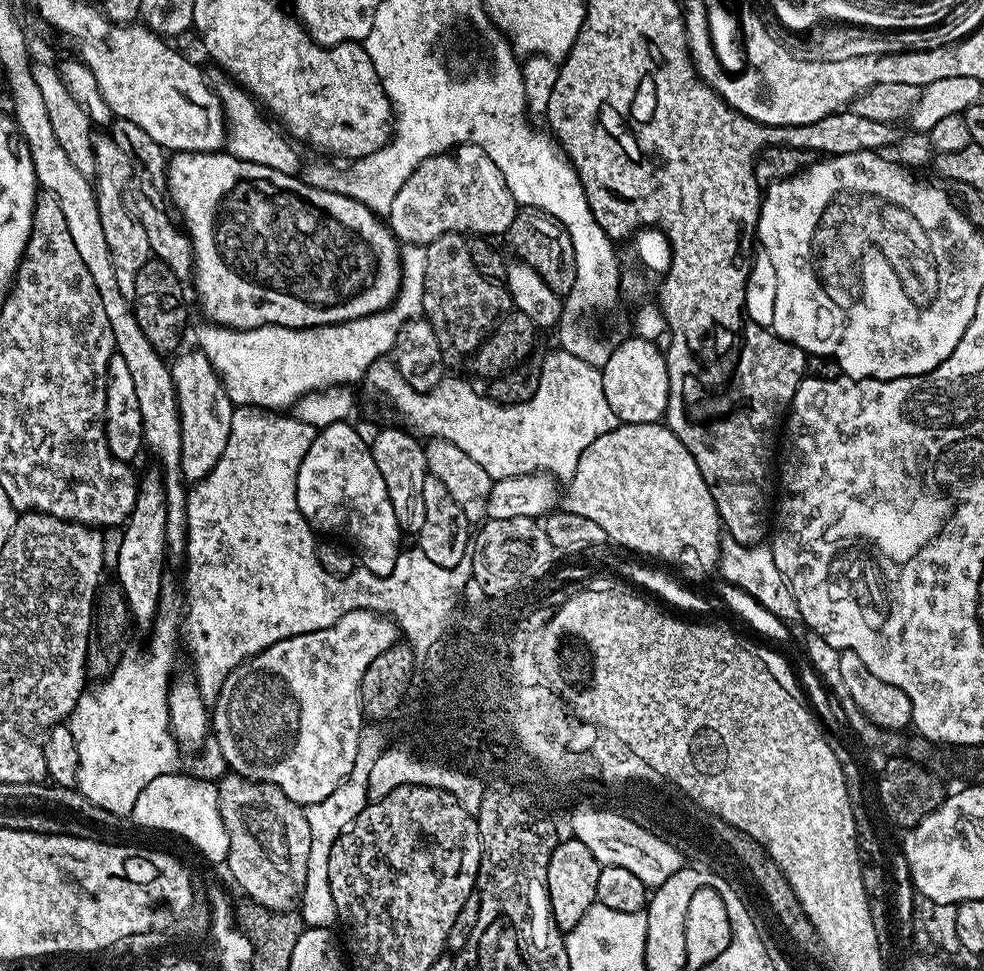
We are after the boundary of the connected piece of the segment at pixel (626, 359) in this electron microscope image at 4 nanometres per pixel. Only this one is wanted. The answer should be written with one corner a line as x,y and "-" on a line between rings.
629,335
613,347
610,358
600,369
606,402
621,424
659,424
668,411
668,362
659,343

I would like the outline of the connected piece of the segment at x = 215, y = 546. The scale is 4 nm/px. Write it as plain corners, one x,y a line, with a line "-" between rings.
237,407
235,411
233,411
232,421
230,422
230,438
226,442
226,450
222,450
222,458
218,458
218,466
214,466
214,470
210,470
210,474
206,478
197,480
191,485
188,494
188,541
184,547
183,555
183,559
185,561
188,560
188,565
186,565
184,568
184,596
186,599
188,599
188,605
186,605
184,608
184,640
186,643
188,643
189,650
192,651
192,660
194,663
196,663
196,673
194,673
194,679
199,687
200,693
204,695
205,701
215,701
217,694
219,694
219,692
222,690
222,682
230,674
230,670
234,670
239,664
249,660
251,656
256,656
262,650
266,650
270,646
274,646
274,642
282,642
291,636
306,634
307,632
313,632
314,630
322,630
326,626
330,626
334,622
338,622
338,618
342,618
342,614
347,612
350,607
350,601
348,601
349,581
339,576
332,576
318,562
318,554
316,553
316,545
318,540
314,535
314,529
311,524
306,522
306,518
298,510
298,498
296,497
296,479
298,478
298,470
302,466
302,458
306,454
306,450
310,450
310,446
314,442
317,431
317,428
312,425
307,425
306,422
297,420
295,415
292,414
281,414
279,411
269,410
267,408

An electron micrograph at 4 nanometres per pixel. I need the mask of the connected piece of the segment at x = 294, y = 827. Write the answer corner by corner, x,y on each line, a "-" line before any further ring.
227,774
216,784
216,793
218,794
218,806
222,814
222,822
226,826
226,834
230,834
230,850
226,861
226,869
230,875
236,879
238,887
244,891
243,895
247,899
258,902
263,908
268,908
271,912
287,912
299,901
300,893
304,891
304,883
306,882
306,862
310,858
310,822
306,822
306,814
301,805
295,804
290,798
286,798
286,794
282,794
282,790
278,790
278,786
273,784
262,784
258,780
248,780
244,776
235,774

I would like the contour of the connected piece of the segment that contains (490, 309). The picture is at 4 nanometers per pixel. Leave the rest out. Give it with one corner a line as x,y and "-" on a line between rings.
447,232
426,245
423,319
434,330
441,350
449,357
471,357
506,308
506,292
495,280
482,278
470,258
468,240
459,232

